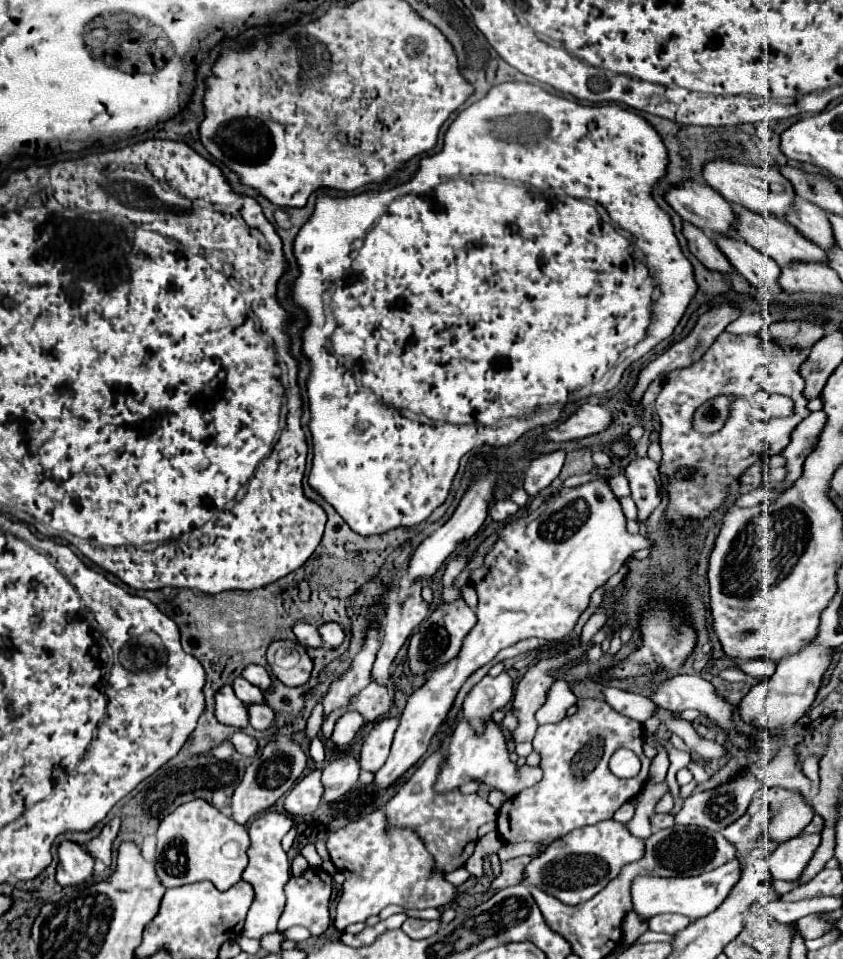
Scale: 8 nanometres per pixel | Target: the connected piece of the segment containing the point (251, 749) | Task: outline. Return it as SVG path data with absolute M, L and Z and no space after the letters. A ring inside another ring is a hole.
M241 730L231 736L231 744L233 744L235 750L237 750L239 754L243 754L243 756L255 756L255 754L257 754L257 740L251 738L251 736L247 736L247 734L241 732Z

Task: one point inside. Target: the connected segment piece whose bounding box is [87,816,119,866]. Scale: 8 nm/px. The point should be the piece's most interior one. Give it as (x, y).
(100, 848)

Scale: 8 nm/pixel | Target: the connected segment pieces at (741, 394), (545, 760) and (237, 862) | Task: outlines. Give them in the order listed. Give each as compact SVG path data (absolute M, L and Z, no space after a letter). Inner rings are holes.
M723 332L701 360L685 368L685 374L679 374L677 368L667 376L663 390L655 400L655 412L661 420L663 450L659 470L669 478L671 502L667 508L667 518L679 522L681 516L697 520L711 516L725 502L727 488L731 484L737 484L741 474L751 464L755 464L765 454L779 454L783 450L791 428L795 428L799 420L809 416L807 400L803 400L803 378L799 376L799 364L805 358L807 352L793 352L779 346L769 352L769 348L763 340L759 340L759 336L735 336ZM757 390L789 396L793 400L793 416L773 418L765 414L759 406L753 406L751 400ZM715 394L733 394L737 400L731 404L731 414L723 430L713 434L699 434L691 428L691 416L699 404L707 402ZM681 466L689 468L693 476L681 482L671 480L671 474ZM693 510L697 510L697 514Z
M585 684L579 696L579 712L557 724L541 724L533 738L533 750L539 752L543 770L543 780L517 796L509 798L497 816L497 830L501 838L509 844L537 842L539 852L543 852L551 842L563 838L567 832L597 824L601 820L613 818L615 810L639 794L647 780L651 760L643 754L643 724L633 718L617 714L603 698L597 694L595 684ZM617 748L633 750L641 760L641 772L633 778L621 780L611 774L607 762Z
M191 800L187 804L181 804L173 814L165 816L159 830L157 830L157 862L155 870L165 888L175 888L191 882L201 882L209 880L213 882L219 890L231 888L235 882L241 880L241 872L247 866L247 828L241 824L235 824L229 816L221 814L217 808L213 808L205 800Z

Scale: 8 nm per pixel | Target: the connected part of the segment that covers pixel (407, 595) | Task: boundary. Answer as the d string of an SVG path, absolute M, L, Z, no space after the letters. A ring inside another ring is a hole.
M407 584L397 588L395 592L389 594L387 598L387 614L385 614L385 626L383 626L383 638L381 638L381 648L377 652L375 664L373 664L373 672L371 676L375 678L375 682L379 682L381 686L389 684L391 678L391 662L397 656L399 648L405 644L405 640L411 636L411 632L421 624L421 620L429 614L429 604L421 598L421 584Z

